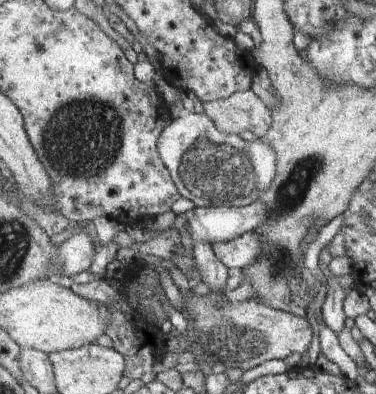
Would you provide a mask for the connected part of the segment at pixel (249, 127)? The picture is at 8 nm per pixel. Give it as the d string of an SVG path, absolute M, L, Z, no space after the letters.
M252 89L227 99L201 101L201 105L207 117L228 134L251 131L263 138L274 120L270 107Z

